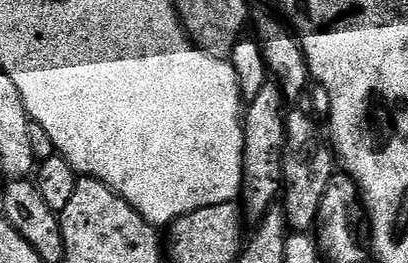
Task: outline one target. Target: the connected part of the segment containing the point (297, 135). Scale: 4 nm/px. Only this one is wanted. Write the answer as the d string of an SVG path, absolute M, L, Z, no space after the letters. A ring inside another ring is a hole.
M290 111L285 117L285 153L283 162L283 207L285 218L293 232L309 232L317 224L319 202L323 202L323 194L327 190L327 182L335 174L335 157L330 141L323 135L323 128L316 124L305 112Z

